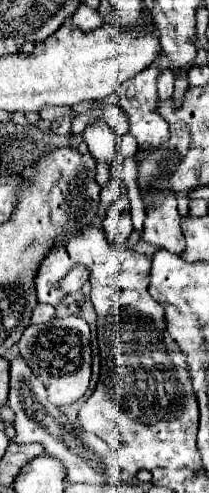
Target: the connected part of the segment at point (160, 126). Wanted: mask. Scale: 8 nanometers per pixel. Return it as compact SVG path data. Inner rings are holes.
M159 59L145 71L137 73L133 79L117 87L117 95L121 99L119 105L129 115L131 135L137 139L139 147L145 145L157 147L169 139L169 125L155 111L157 77L159 77Z

